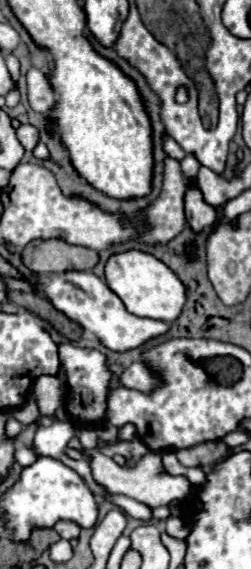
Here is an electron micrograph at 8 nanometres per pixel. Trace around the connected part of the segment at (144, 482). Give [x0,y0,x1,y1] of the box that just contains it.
[70,437,192,509]

